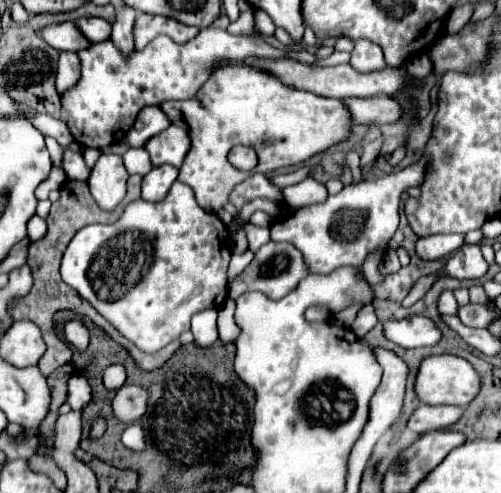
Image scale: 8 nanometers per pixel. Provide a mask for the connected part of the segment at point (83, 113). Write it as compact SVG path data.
M204 28L186 44L172 42L168 36L158 36L142 52L132 52L130 58L126 58L112 40L96 42L80 50L78 56L82 60L82 76L76 86L62 94L62 120L82 148L98 150L118 144L144 106L192 98L220 62L244 62L250 56L266 60L286 58L282 50L260 38L232 36L220 28Z

